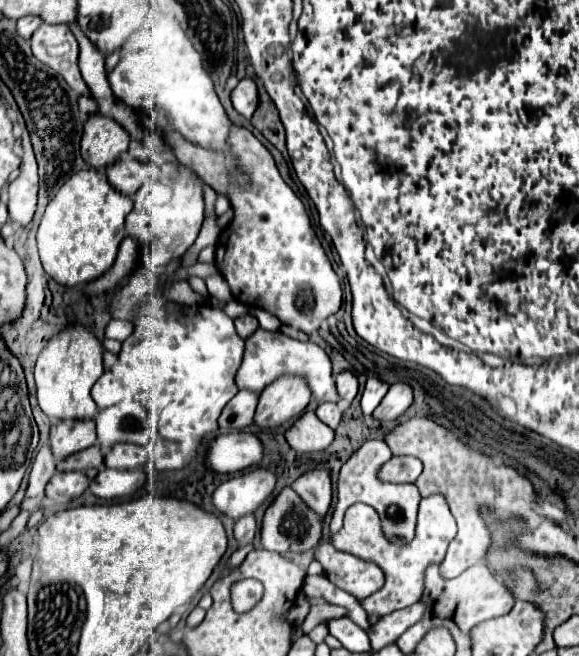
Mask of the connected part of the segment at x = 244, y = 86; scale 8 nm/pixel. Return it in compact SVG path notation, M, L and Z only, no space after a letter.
M243 78L237 88L231 92L231 100L235 110L245 116L247 120L253 116L257 104L259 104L259 96L257 96L257 84L251 78Z

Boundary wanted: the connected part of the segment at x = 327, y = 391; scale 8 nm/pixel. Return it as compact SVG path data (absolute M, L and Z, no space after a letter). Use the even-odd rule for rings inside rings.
M252 307L250 313L257 318L260 328L245 340L245 354L235 376L235 384L241 390L253 390L259 394L267 384L271 384L271 380L279 378L281 374L303 374L309 380L311 392L319 402L339 402L335 378L331 374L331 360L325 350L313 342L299 342L281 334L279 319L262 308Z

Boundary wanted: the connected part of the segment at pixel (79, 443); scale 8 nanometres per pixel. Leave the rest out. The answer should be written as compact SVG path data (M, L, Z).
M57 420L51 426L49 444L53 448L55 460L63 460L73 452L85 450L97 442L95 420Z

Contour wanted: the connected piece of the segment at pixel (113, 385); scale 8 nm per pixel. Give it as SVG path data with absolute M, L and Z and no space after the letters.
M105 372L93 386L91 390L91 396L95 400L97 406L101 408L109 408L109 406L115 406L123 400L123 388L121 388L121 382L111 374L111 372Z

